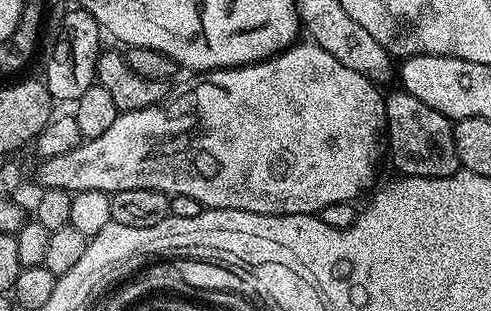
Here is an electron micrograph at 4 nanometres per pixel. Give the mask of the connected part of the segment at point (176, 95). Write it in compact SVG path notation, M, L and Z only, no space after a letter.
M299 41L290 47L286 47L284 51L280 51L278 55L274 55L271 59L264 59L262 63L250 63L244 67L222 67L219 71L205 71L194 76L192 83L184 85L180 91L172 90L166 99L163 99L157 105L153 105L149 109L141 109L140 111L125 111L118 117L117 121L113 121L112 127L101 133L101 137L93 137L80 143L77 149L73 149L69 153L62 155L52 155L42 160L43 164L39 167L39 184L40 188L52 187L53 189L65 189L72 193L77 191L88 191L89 189L97 189L98 191L106 191L114 193L116 191L124 191L125 189L157 189L164 191L168 197L175 195L182 195L186 197L193 197L194 200L199 201L203 209L210 209L216 207L217 209L237 209L245 213L261 213L262 215L318 215L321 209L325 209L325 205L337 205L338 203L350 203L358 200L358 195L362 193L363 186L371 179L371 174L379 167L379 158L384 158L385 155L385 128L387 126L387 110L383 104L385 95L384 92L379 92L380 89L374 82L363 75L361 72L355 72L349 69L348 66L341 65L336 57L327 53L325 49L321 49L315 42Z

